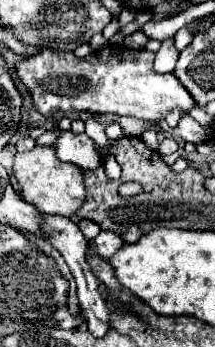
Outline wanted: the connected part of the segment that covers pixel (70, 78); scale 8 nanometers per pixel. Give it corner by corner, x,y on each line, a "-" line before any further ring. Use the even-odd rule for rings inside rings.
107,45
83,59
75,57
73,51
43,49
39,55
17,63
17,75
29,87
35,109
43,115
55,111
87,111
159,123
173,109
181,109
181,115
185,117
197,105
175,75
159,75
153,71
151,51
133,51
125,45

